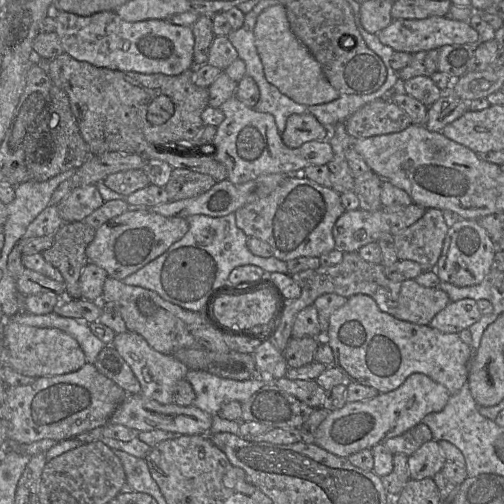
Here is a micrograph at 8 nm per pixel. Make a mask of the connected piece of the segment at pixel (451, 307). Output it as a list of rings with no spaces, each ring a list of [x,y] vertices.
[[[462,299],[450,303],[438,312],[430,326],[443,333],[460,333],[477,323],[482,315],[474,299]]]

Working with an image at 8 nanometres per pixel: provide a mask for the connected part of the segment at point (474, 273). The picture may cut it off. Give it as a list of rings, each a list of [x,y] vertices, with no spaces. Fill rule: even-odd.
[[[462,219],[448,228],[441,256],[433,271],[442,282],[457,287],[477,285],[492,269],[497,249],[497,245],[477,220]]]

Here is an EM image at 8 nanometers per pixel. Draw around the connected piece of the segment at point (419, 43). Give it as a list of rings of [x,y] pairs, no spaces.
[[[445,16],[424,19],[392,19],[391,23],[376,35],[382,44],[391,47],[395,52],[410,54],[439,49],[444,45],[477,45],[480,43],[478,32],[467,21],[451,20]]]

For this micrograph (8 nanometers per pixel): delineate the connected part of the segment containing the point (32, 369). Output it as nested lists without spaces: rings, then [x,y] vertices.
[[[6,319],[3,324],[4,362],[28,377],[46,377],[75,372],[85,365],[85,355],[78,342],[56,328],[40,328]]]

